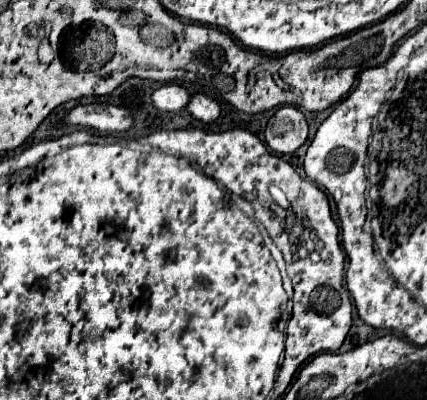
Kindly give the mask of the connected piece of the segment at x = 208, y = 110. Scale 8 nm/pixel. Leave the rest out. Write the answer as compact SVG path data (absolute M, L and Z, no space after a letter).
M201 92L191 96L191 100L187 104L187 110L189 110L189 114L193 118L201 120L203 124L213 124L219 118L219 114L221 114L219 102L209 98L209 96L205 96L205 94L201 94Z

